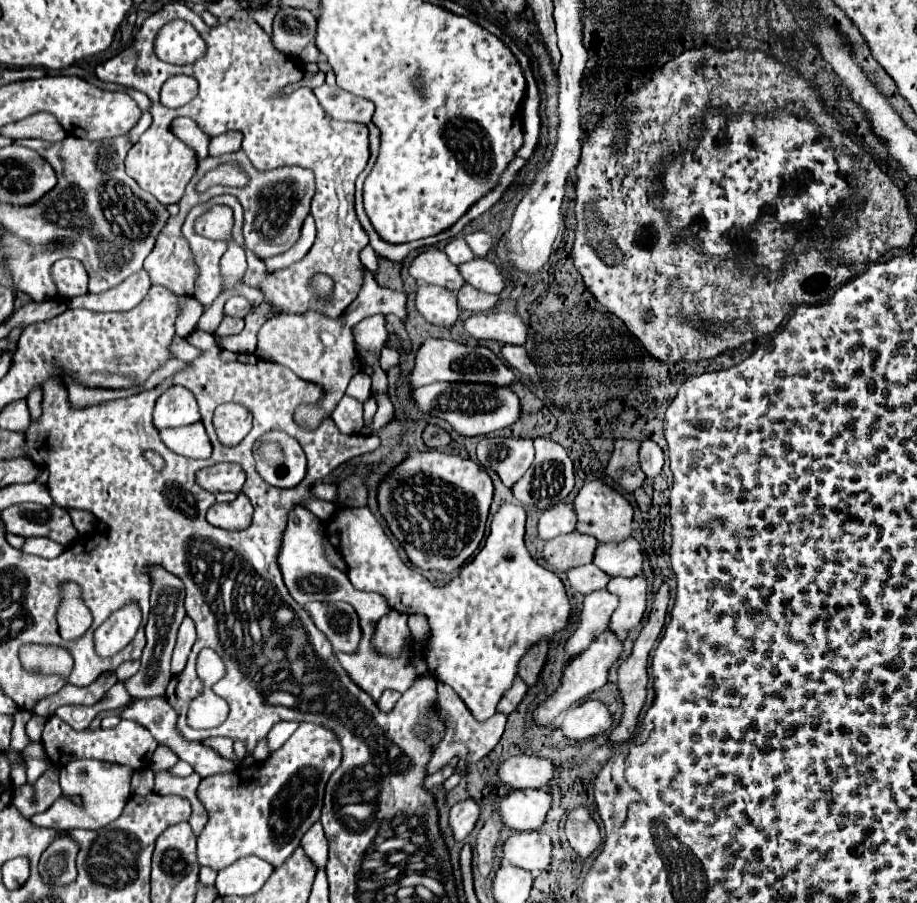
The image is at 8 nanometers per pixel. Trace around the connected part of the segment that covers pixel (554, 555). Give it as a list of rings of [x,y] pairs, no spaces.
[[[573,531],[547,541],[543,549],[543,557],[551,567],[559,571],[567,571],[567,569],[591,563],[593,551],[597,545],[599,543],[595,537]]]

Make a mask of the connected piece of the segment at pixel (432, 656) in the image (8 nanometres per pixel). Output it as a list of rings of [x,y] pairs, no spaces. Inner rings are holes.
[[[503,503],[491,521],[489,537],[483,549],[475,555],[471,563],[467,563],[461,573],[447,583],[445,587],[435,587],[423,577],[419,571],[407,567],[391,539],[385,535],[379,521],[367,507],[361,509],[345,509],[345,513],[337,513],[335,519],[327,523],[327,529],[337,529],[337,539],[333,545],[341,553],[347,563],[349,581],[361,591],[377,591],[383,593],[389,601],[391,609],[401,613],[421,613],[429,619],[431,637],[427,647],[427,665],[429,671],[443,683],[451,685],[459,697],[465,701],[469,711],[477,721],[485,721],[495,715],[495,707],[505,691],[511,689],[517,665],[521,657],[537,645],[537,641],[551,641],[555,633],[563,631],[569,623],[571,603],[565,591],[563,581],[549,569],[541,567],[525,547],[525,509],[517,503]]]

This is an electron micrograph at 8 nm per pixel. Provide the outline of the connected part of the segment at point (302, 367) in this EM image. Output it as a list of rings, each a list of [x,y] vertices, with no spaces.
[[[365,273],[365,283],[363,283],[359,297],[349,305],[349,309],[345,309],[345,313],[341,317],[331,319],[317,311],[281,313],[281,315],[269,319],[259,329],[257,349],[261,351],[263,357],[269,357],[271,361],[275,361],[279,365],[289,367],[297,377],[301,377],[305,381],[313,381],[315,385],[321,385],[325,389],[325,397],[317,405],[303,405],[295,411],[295,419],[301,427],[317,429],[317,425],[321,425],[321,421],[333,413],[331,419],[337,423],[341,433],[349,435],[349,433],[361,431],[361,427],[363,427],[363,405],[361,403],[364,403],[371,393],[371,378],[361,371],[361,365],[359,365],[359,359],[357,359],[355,347],[353,347],[351,329],[361,319],[365,319],[369,315],[377,315],[377,313],[393,313],[401,321],[405,321],[406,303],[407,297],[404,292],[381,289],[375,283],[375,279],[371,277],[371,273]]]

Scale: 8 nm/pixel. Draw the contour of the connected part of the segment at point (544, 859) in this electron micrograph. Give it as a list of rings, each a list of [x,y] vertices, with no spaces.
[[[523,831],[511,835],[503,843],[503,863],[541,875],[551,863],[551,839],[539,831]]]

